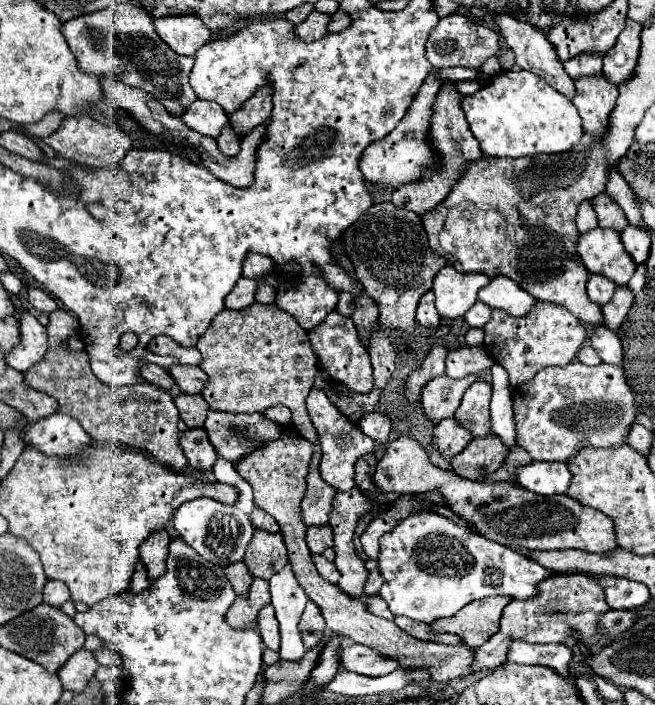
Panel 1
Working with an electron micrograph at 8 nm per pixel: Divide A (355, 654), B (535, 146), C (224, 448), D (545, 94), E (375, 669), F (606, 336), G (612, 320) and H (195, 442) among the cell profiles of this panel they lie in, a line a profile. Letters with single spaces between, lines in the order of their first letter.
A E
B D
C
F
G
H

